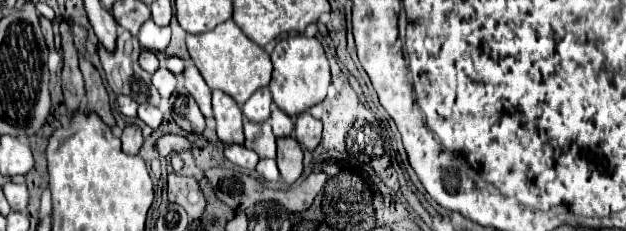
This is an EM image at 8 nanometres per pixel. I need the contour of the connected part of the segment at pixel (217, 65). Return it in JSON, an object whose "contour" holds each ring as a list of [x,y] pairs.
{"contour":[[[228,19],[226,23],[218,25],[216,29],[208,31],[208,33],[186,35],[186,45],[188,45],[188,53],[194,61],[194,65],[198,67],[200,75],[206,81],[206,85],[210,89],[220,89],[220,91],[228,93],[230,97],[234,97],[238,101],[238,105],[244,105],[246,99],[256,89],[266,87],[270,83],[270,73],[272,73],[270,55],[266,53],[266,49],[262,49],[260,45],[250,41],[232,19]]]}

